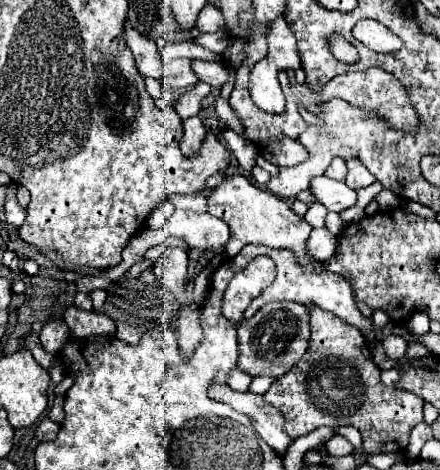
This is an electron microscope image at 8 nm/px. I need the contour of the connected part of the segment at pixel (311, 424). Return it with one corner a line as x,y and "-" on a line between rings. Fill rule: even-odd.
314,304
308,306
308,314
312,336
306,354
288,374
274,380
264,394
264,400
282,412
286,420
284,432
296,440
318,426
350,424
360,430
366,454
402,452
408,446
410,430
424,422
424,400
380,382
380,370
372,362
370,342
354,326

